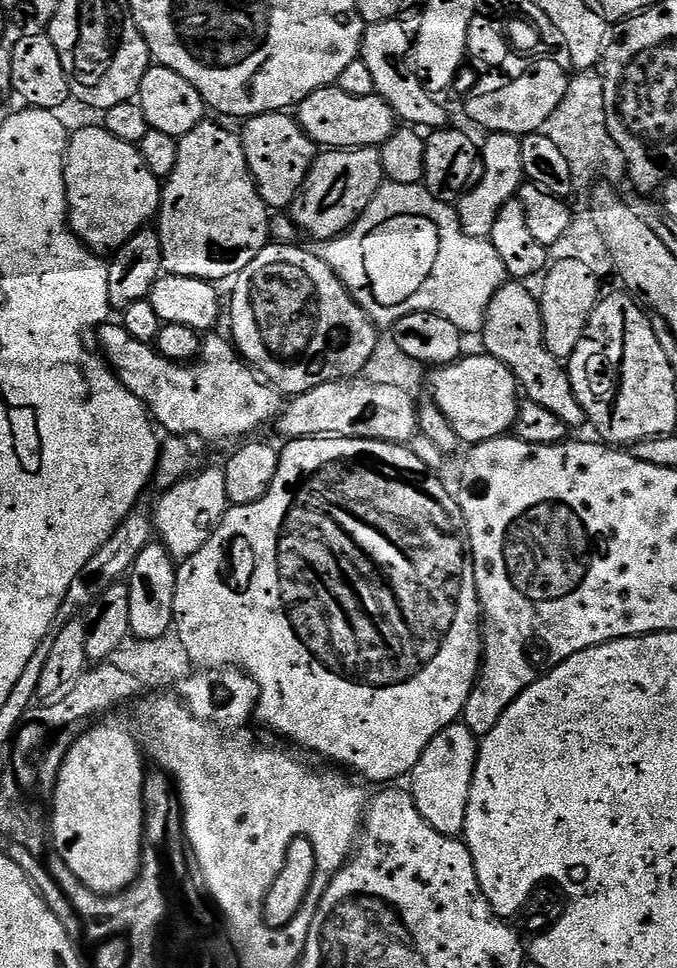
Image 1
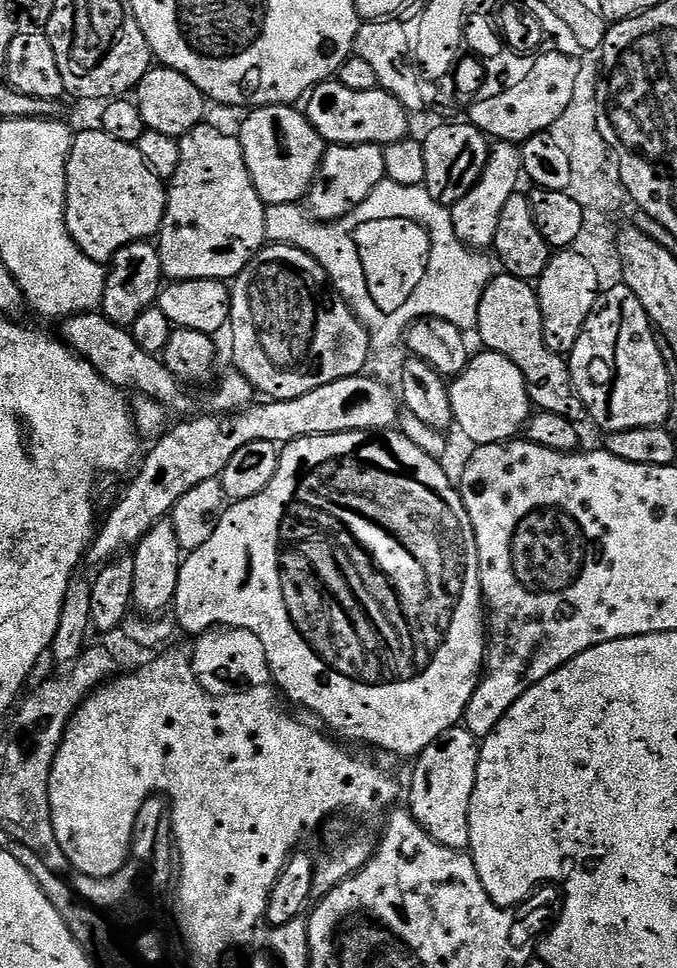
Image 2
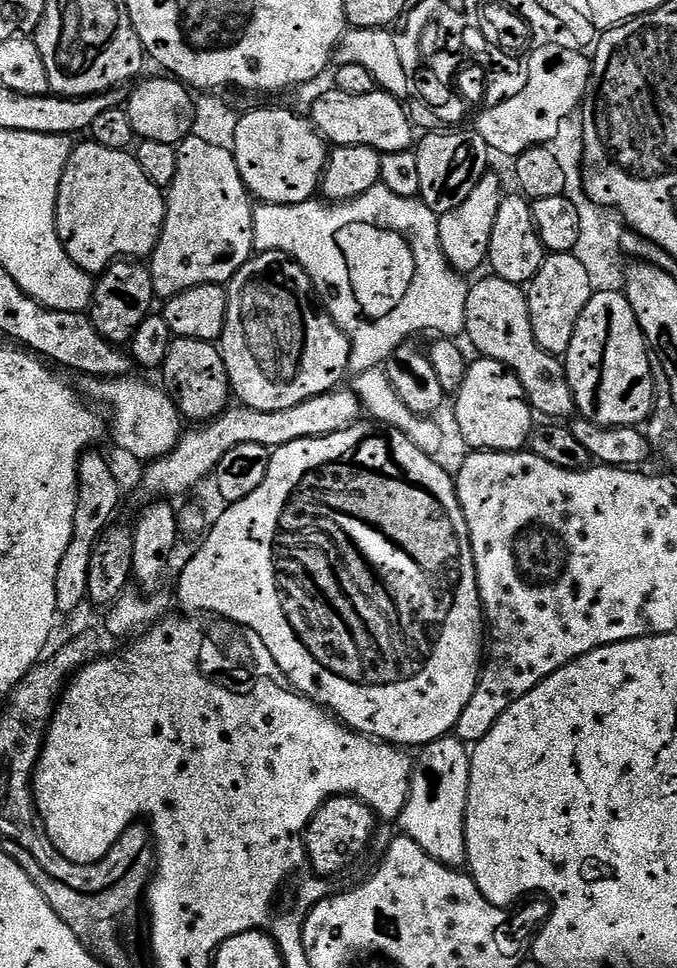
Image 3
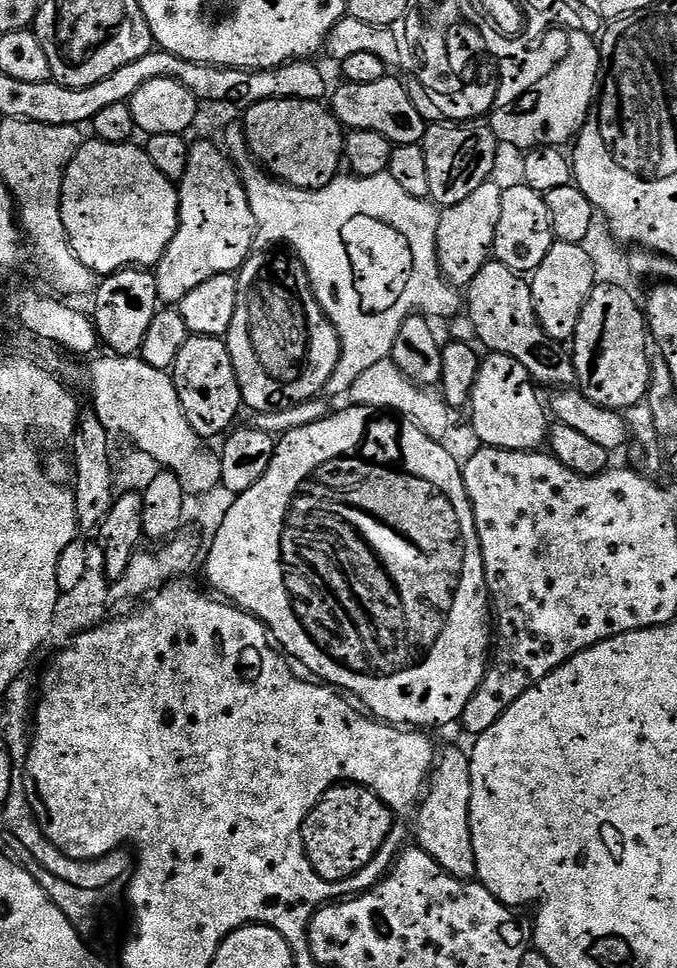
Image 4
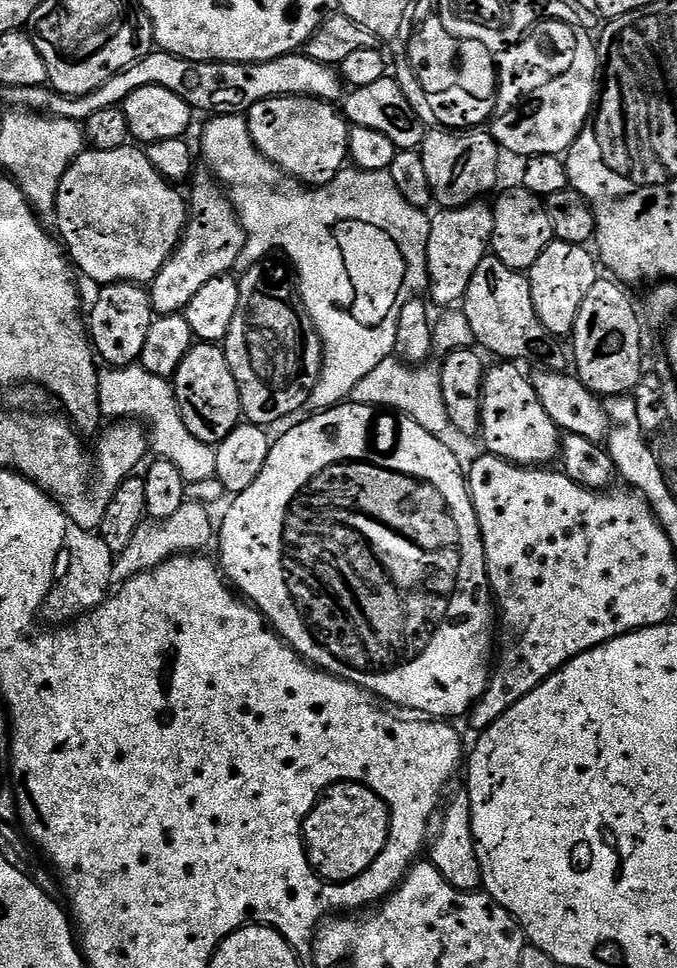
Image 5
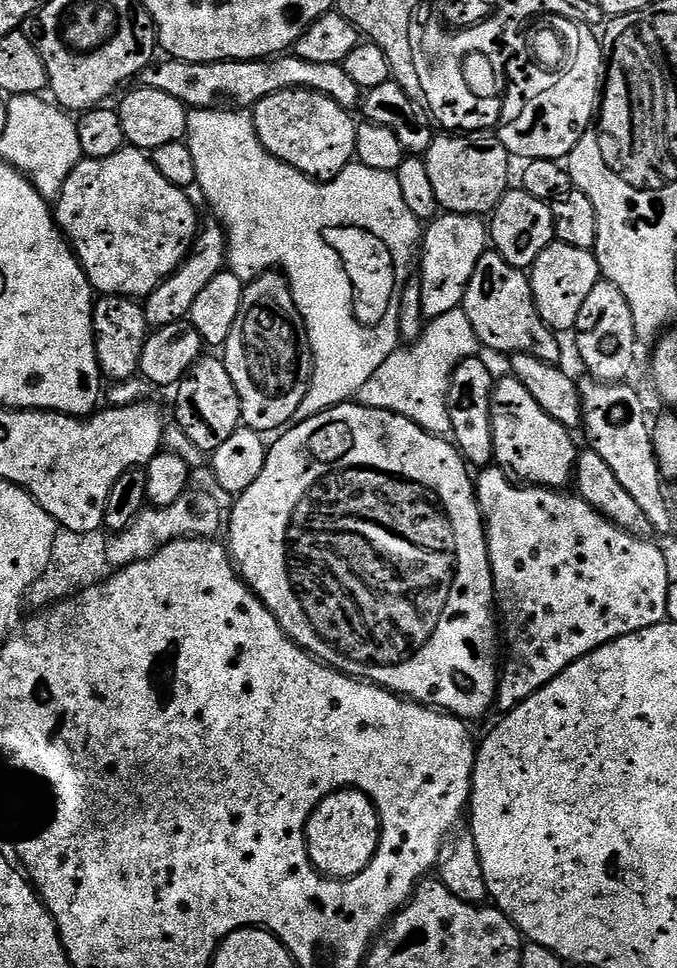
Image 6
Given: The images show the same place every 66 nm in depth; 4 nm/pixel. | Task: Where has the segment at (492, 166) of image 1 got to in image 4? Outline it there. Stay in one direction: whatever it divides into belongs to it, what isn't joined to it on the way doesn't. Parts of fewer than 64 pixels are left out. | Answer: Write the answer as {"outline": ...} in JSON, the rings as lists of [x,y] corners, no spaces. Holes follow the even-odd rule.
{"outline":[[[489,182],[478,186],[466,202],[450,206],[440,212],[438,234],[436,235],[436,253],[440,263],[440,275],[457,290],[467,289],[472,279],[482,270],[492,256],[492,243],[498,226],[498,217],[502,215],[501,185]]]}

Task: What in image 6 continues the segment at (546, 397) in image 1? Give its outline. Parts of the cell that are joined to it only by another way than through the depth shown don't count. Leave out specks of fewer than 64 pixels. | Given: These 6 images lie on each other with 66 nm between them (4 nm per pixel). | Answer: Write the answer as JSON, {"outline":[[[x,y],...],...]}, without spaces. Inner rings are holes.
{"outline":[[[494,250],[485,252],[474,266],[462,305],[476,332],[477,341],[496,352],[536,356],[548,364],[556,364],[560,356],[557,333],[538,314],[532,297],[532,281],[521,269],[510,266]]]}

